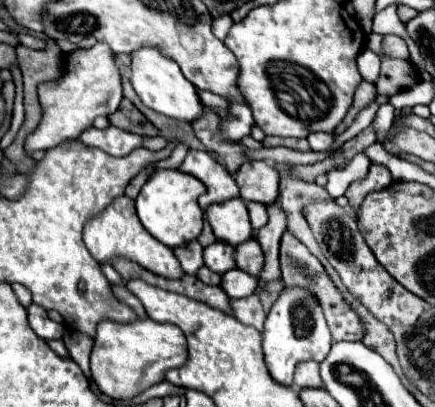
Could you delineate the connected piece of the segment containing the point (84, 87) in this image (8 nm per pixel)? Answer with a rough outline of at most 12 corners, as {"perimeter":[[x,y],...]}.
{"perimeter":[[106,44],[68,54],[38,84],[40,126],[26,152],[50,150],[116,112],[122,74]]}

